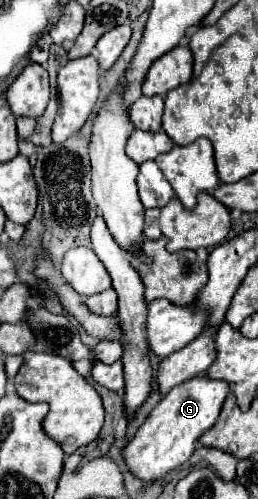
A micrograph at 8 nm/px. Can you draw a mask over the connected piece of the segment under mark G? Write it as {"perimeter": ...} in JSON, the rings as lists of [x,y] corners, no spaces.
{"perimeter":[[[207,375],[193,377],[177,387],[173,387],[159,405],[149,413],[145,423],[139,427],[133,441],[123,449],[127,467],[145,481],[155,481],[175,467],[191,459],[197,439],[213,427],[229,393],[229,383],[211,379]]]}

